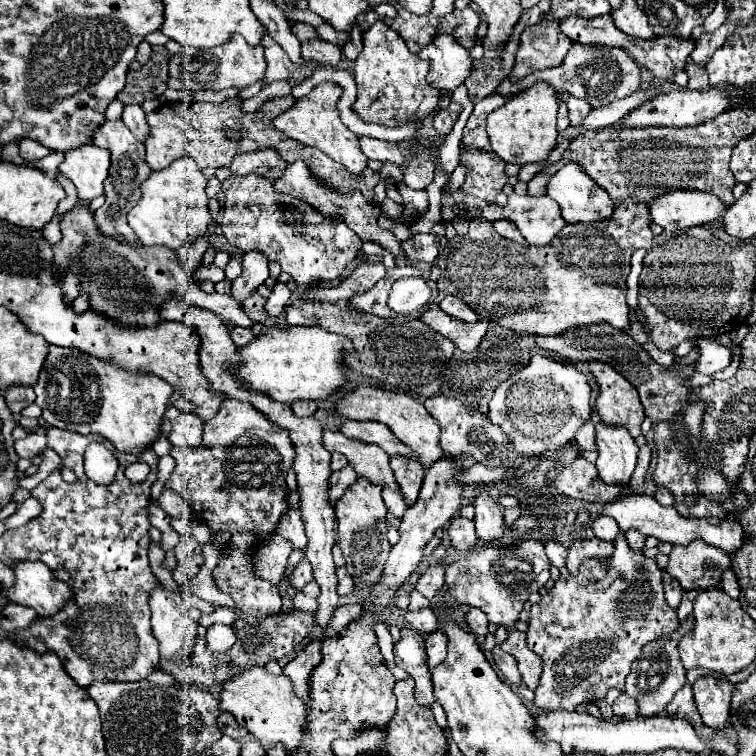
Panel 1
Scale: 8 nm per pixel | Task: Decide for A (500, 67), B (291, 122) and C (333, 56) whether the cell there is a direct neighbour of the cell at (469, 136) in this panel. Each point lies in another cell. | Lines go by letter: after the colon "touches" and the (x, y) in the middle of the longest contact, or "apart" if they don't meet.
A: touches (485, 97)
B: apart
C: apart

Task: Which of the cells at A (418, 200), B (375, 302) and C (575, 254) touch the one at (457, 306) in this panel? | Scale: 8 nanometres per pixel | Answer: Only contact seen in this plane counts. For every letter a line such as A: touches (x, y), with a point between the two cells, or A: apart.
A: apart
B: apart
C: touches (465, 303)

